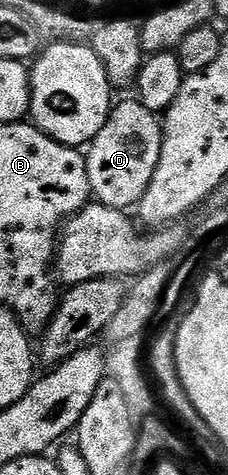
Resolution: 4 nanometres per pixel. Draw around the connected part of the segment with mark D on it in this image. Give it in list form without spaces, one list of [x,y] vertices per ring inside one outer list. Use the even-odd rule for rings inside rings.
[[[139,100],[131,101],[124,102],[121,106],[120,103],[113,105],[112,115],[106,120],[102,132],[98,132],[98,136],[86,150],[88,179],[95,201],[101,202],[103,206],[122,211],[127,211],[128,206],[135,207],[146,192],[146,188],[154,176],[154,168],[158,168],[160,149],[164,143],[161,119],[150,113]]]

